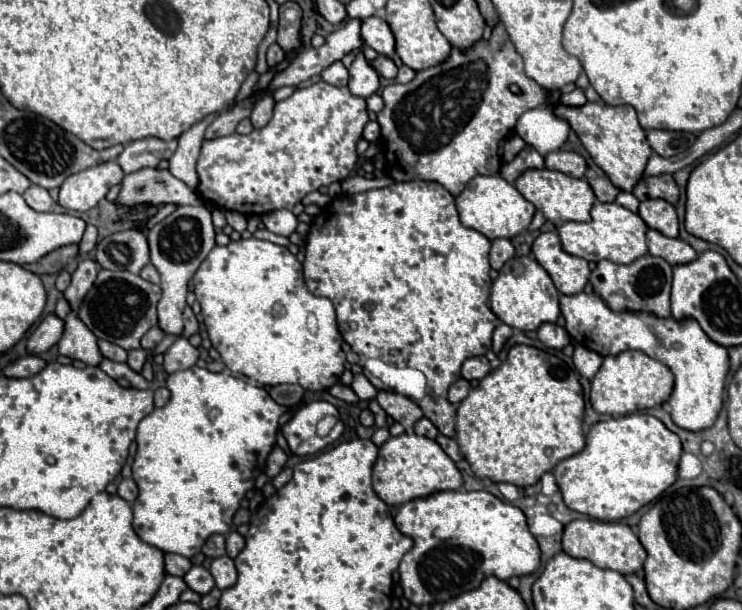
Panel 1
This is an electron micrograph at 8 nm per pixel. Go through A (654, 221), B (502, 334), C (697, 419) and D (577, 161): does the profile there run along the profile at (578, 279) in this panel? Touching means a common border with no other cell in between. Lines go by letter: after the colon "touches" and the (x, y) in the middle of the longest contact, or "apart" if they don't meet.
A: apart
B: apart
C: touches (572, 293)
D: apart

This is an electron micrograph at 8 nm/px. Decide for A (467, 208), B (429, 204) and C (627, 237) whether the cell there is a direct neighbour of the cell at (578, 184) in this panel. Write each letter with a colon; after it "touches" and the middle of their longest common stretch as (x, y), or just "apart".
A: touches (525, 197)
B: apart
C: touches (580, 221)

